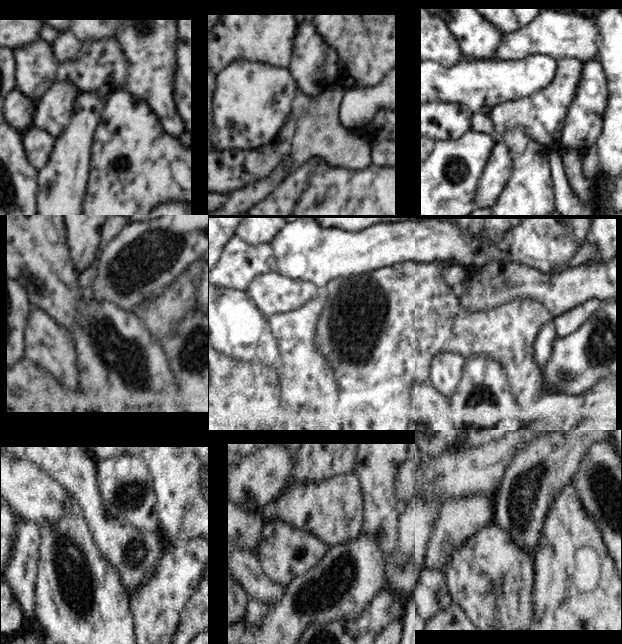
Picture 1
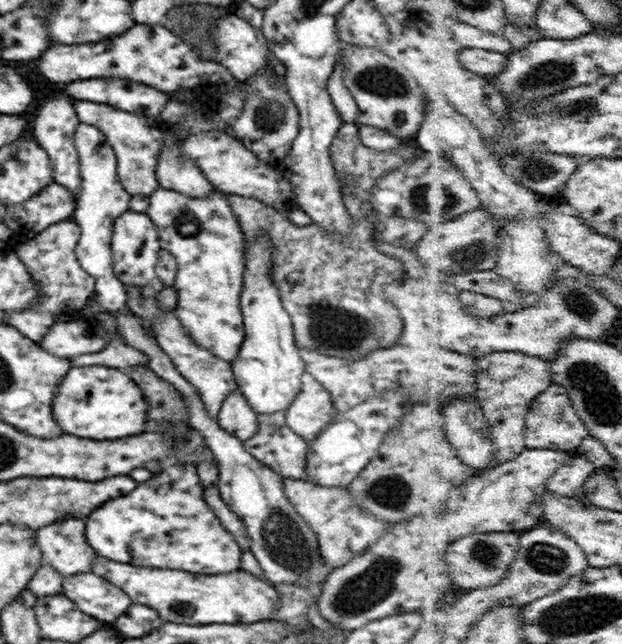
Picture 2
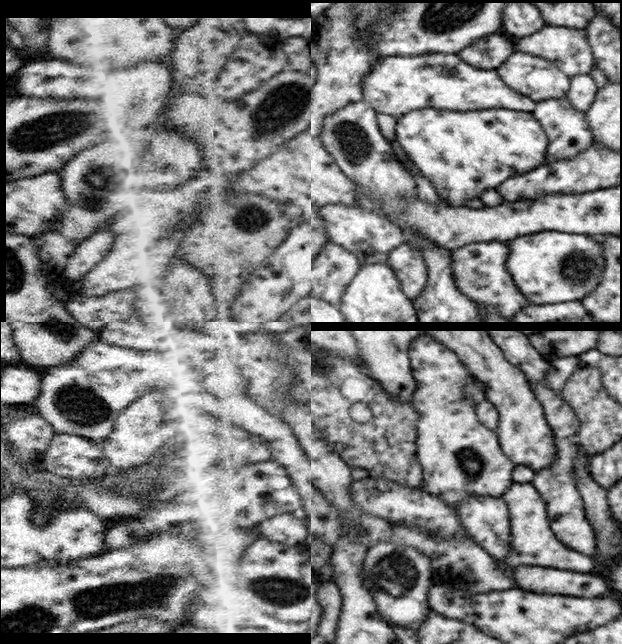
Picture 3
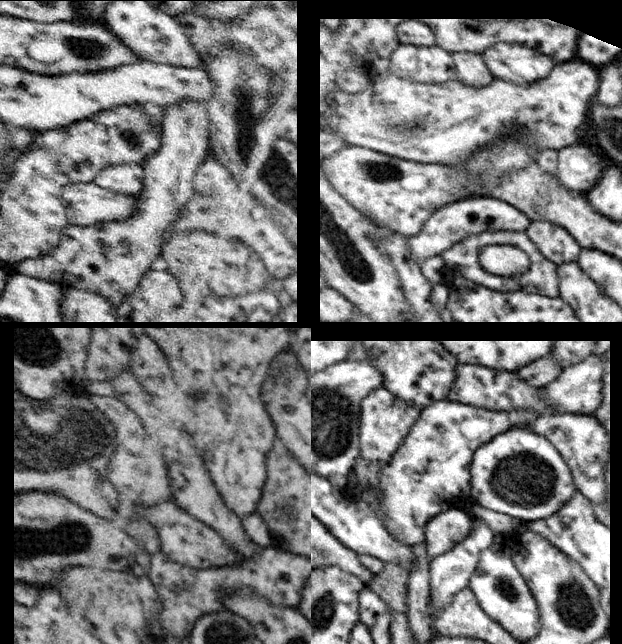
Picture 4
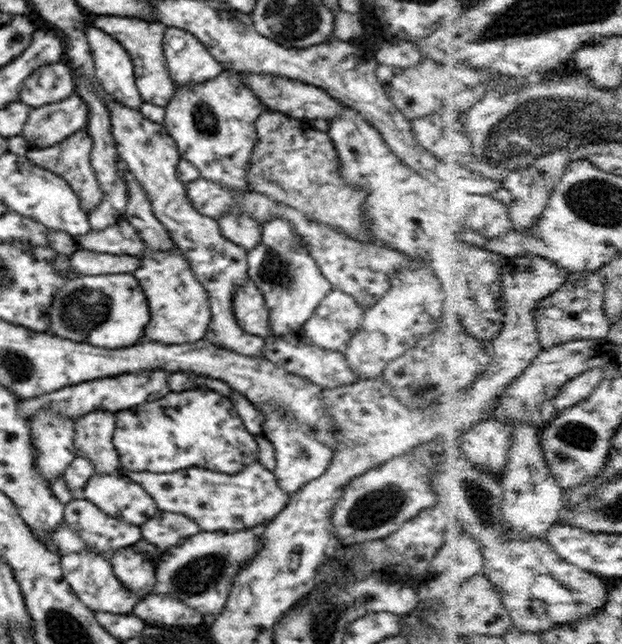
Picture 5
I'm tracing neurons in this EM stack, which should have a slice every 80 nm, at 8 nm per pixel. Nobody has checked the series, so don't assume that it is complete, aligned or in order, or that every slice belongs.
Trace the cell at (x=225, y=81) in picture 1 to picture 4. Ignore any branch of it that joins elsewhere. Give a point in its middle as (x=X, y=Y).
(x=519, y=473)

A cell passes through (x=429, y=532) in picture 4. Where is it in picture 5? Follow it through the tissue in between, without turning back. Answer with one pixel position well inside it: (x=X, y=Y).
(x=122, y=239)

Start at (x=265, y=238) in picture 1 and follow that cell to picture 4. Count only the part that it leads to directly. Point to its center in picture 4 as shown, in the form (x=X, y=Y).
(x=384, y=419)

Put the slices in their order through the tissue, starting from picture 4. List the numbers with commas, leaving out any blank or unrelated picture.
4, 5, 3, 2, 1

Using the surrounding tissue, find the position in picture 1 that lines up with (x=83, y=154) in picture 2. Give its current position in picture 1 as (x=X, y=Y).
(x=525, y=65)

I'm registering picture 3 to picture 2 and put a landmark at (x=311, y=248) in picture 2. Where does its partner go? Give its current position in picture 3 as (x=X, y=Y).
(x=347, y=444)

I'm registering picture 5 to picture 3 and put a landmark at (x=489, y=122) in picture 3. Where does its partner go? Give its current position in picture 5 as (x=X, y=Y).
(x=167, y=459)

